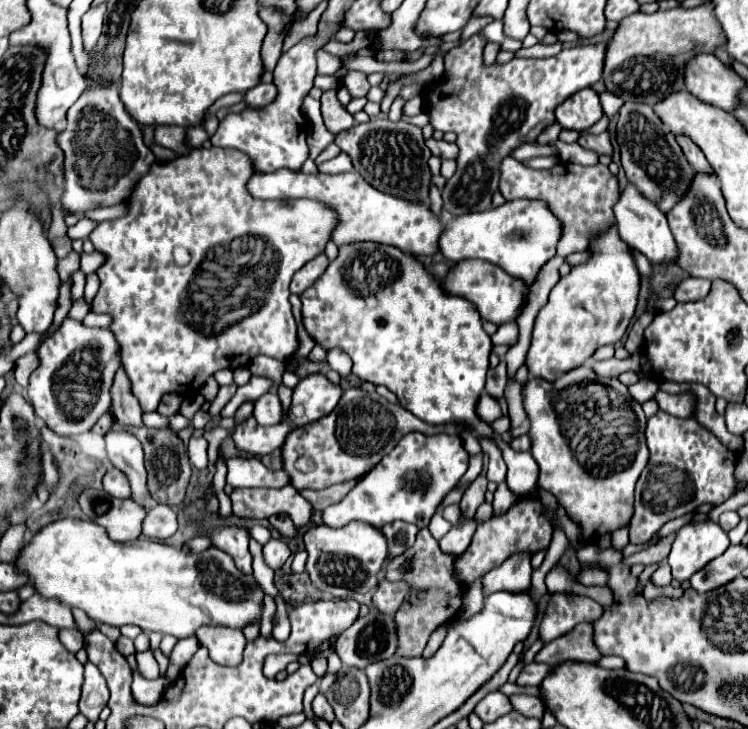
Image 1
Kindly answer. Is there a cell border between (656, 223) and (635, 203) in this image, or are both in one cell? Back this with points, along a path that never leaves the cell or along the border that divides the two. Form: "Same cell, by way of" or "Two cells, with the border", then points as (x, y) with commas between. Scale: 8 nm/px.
Same cell, by way of (648, 209)

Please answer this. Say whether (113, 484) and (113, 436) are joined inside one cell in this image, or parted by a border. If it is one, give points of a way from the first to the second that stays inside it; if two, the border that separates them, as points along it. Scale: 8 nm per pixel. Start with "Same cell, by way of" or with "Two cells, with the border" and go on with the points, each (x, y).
Two cells, with the border (108, 464), (111, 464), (113, 467), (116, 467), (118, 470), (121, 470), (125, 474), (125, 477), (128, 478), (129, 485), (132, 489), (132, 499)

